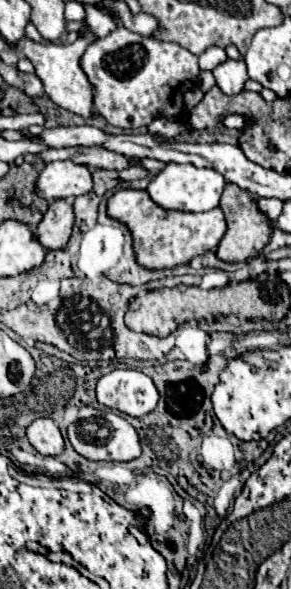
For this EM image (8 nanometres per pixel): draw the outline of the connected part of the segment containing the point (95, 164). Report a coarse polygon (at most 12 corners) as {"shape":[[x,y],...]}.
{"shape":[[46,148],[44,162],[72,160],[88,168],[124,170],[126,156],[104,148]]}

